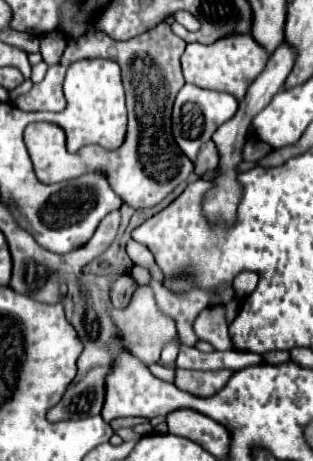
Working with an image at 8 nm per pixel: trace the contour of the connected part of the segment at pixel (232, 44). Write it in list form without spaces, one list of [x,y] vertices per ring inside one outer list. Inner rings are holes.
[[[233,34],[229,38],[221,38],[219,42],[213,42],[209,46],[205,44],[187,44],[181,66],[183,66],[183,78],[189,84],[195,84],[199,88],[211,88],[211,90],[223,90],[241,102],[245,98],[245,92],[249,84],[263,72],[265,64],[269,60],[269,54],[251,34]]]

